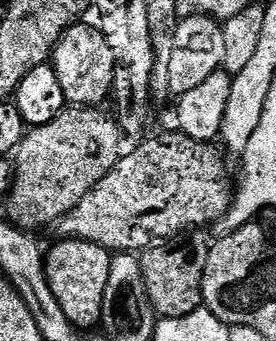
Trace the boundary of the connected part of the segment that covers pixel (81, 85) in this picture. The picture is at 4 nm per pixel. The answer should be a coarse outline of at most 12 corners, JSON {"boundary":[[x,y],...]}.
{"boundary":[[95,24],[71,25],[50,64],[72,107],[112,97],[114,56]]}

